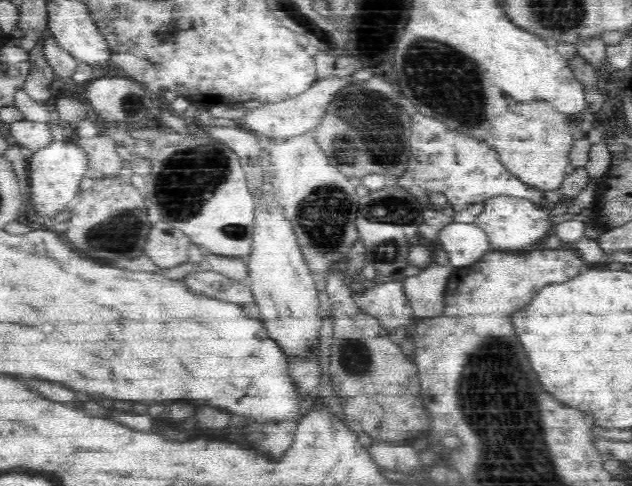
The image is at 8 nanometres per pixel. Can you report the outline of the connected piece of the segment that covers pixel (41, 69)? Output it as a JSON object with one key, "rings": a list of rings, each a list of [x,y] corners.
{"rings":[[[44,25],[38,32],[38,39],[35,47],[28,51],[28,61],[31,70],[26,76],[24,88],[30,95],[31,100],[36,100],[40,104],[50,99],[54,95],[52,85],[55,80],[54,72],[50,69],[45,58],[46,41],[52,37],[48,25]]]}

